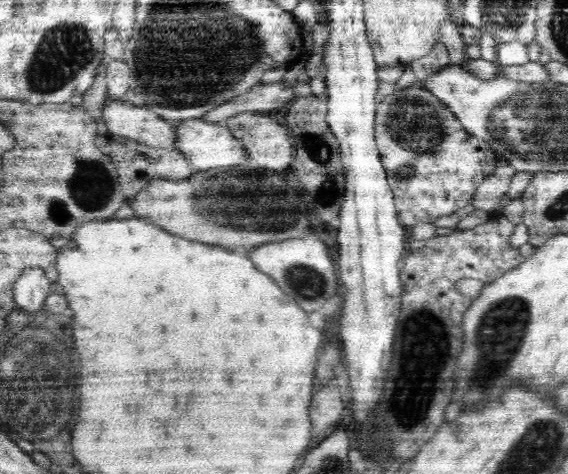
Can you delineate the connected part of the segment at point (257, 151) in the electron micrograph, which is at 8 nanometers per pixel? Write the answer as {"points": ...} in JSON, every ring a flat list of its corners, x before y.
{"points":[[243,112,239,115,232,116,232,120,224,120,224,124,228,126,229,131,237,138,242,147,248,153,250,163,270,168,270,170,286,170,293,161,292,152,295,152,292,145,290,134,286,134,288,130,284,126,280,126,276,120,272,120,266,114,258,114,252,112]]}

